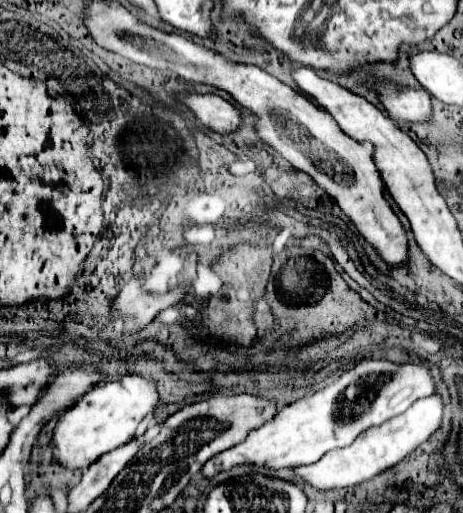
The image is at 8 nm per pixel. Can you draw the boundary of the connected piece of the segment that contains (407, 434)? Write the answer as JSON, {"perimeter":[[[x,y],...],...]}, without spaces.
{"perimeter":[[[439,395],[419,399],[403,415],[397,415],[397,419],[389,419],[389,423],[363,431],[349,447],[333,449],[317,463],[297,467],[295,471],[303,481],[311,483],[317,489],[343,489],[343,487],[359,485],[383,473],[385,469],[395,467],[407,455],[415,453],[415,449],[425,441],[429,441],[431,435],[439,429],[441,419],[443,419],[443,399]]]}

